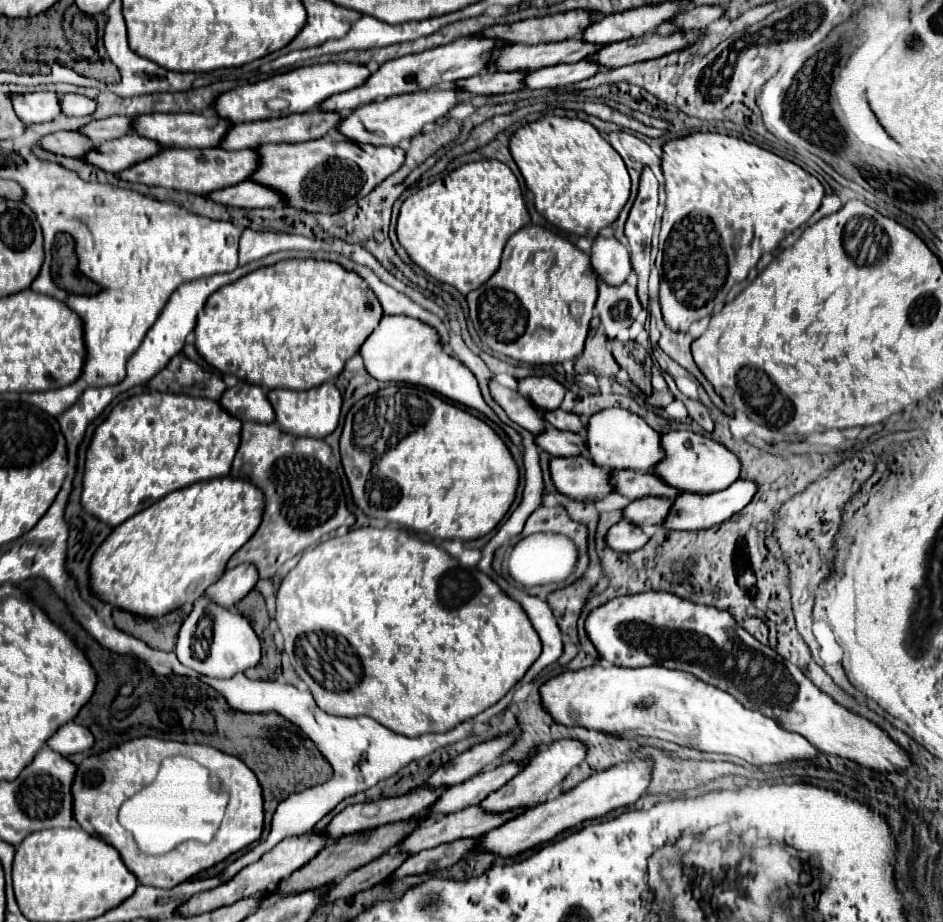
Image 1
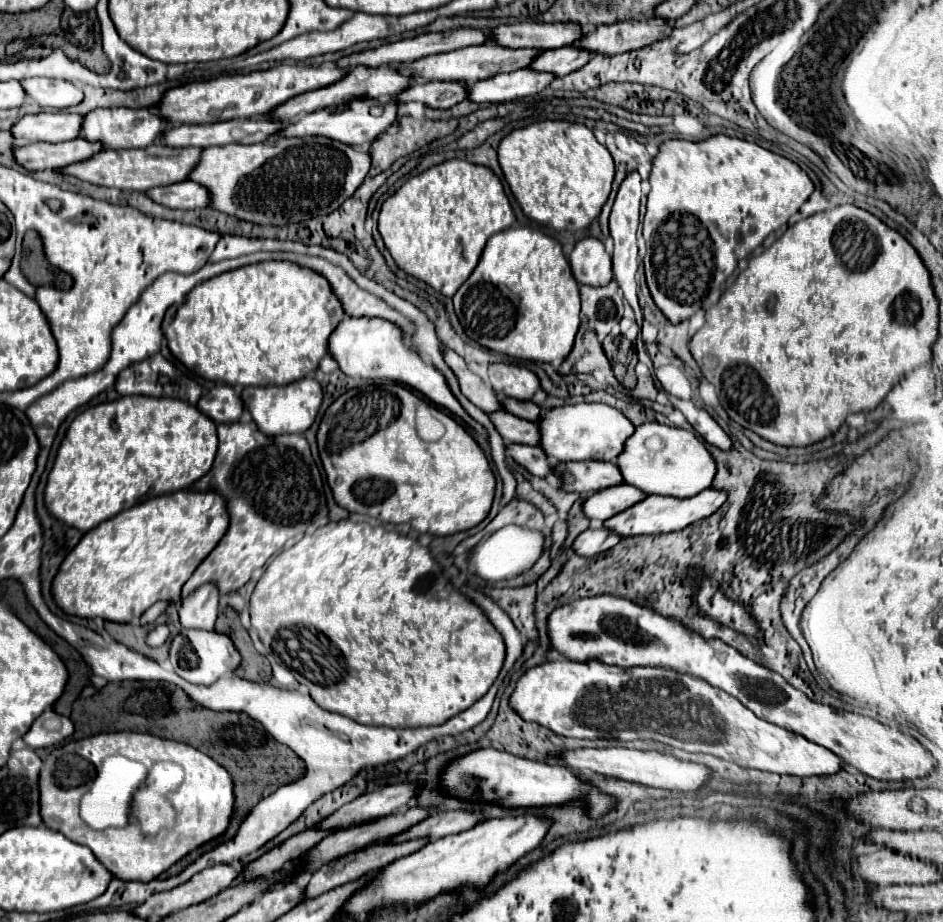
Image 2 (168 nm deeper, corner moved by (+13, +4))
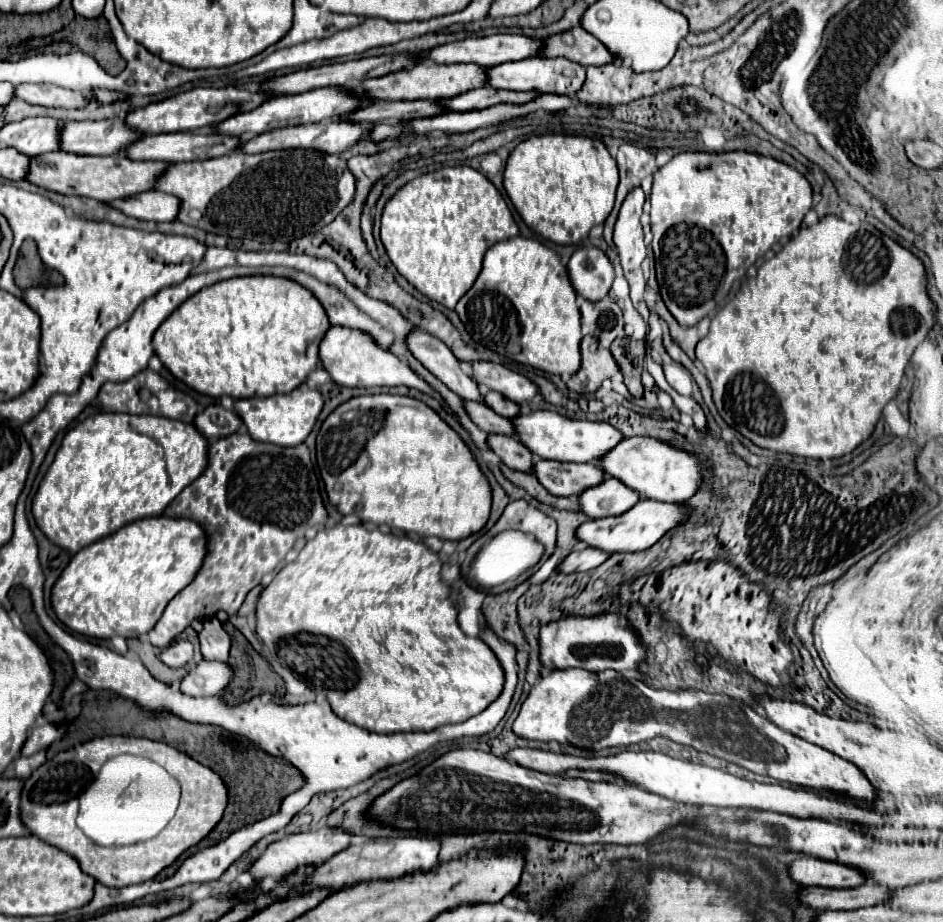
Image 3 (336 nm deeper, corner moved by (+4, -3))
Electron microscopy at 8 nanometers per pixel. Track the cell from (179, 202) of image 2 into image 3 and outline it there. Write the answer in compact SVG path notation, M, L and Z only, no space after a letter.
M147 191L127 199L113 201L111 207L127 213L129 217L137 217L145 221L175 221L181 211L179 203L181 203L179 197L173 197L171 193Z

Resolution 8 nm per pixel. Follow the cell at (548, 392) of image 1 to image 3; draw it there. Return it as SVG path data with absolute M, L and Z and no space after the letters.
M477 361L473 363L473 371L475 371L475 381L481 387L489 387L491 391L501 393L503 397L515 403L531 401L539 393L539 387L533 381L499 363Z

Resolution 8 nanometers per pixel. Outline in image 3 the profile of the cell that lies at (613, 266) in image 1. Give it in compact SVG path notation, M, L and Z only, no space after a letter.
M579 247L571 255L567 271L577 295L583 295L589 301L607 297L615 279L613 265L599 247Z

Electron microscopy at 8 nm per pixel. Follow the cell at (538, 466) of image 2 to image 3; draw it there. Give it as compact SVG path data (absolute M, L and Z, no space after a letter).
M489 435L487 441L489 441L491 451L495 451L507 467L523 471L523 473L533 473L533 455L525 445L521 445L519 439L503 437L503 435Z

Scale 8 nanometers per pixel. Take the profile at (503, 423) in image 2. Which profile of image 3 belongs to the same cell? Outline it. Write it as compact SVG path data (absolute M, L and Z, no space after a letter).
M465 401L465 409L467 413L471 415L471 419L479 425L479 429L483 429L487 435L509 435L509 437L515 437L517 431L515 431L515 425L505 419L505 417L499 417L491 407L487 407L485 403L473 403L473 401Z

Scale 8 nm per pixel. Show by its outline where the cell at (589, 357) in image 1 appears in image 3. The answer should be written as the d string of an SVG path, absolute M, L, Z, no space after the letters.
M583 339L581 343L581 367L579 371L567 381L567 387L575 393L593 393L599 389L601 381L615 375L619 369L607 349L593 343L595 339Z

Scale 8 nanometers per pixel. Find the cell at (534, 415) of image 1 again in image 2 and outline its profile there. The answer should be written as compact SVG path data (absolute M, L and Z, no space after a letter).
M444 348L444 350L442 350L442 356L446 358L446 364L450 366L450 370L456 374L456 378L458 378L458 382L460 382L462 394L464 394L472 404L476 404L476 406L482 408L484 412L494 412L494 410L500 410L500 408L502 408L498 396L494 394L494 390L488 388L476 374L472 374L472 372L466 368L466 362L464 362L454 350Z

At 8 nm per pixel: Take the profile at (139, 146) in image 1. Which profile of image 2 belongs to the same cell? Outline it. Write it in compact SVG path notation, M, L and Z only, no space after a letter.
M74 138L58 144L48 144L48 142L36 142L36 144L24 144L24 146L16 144L12 148L12 156L16 164L24 166L30 172L36 172L36 170L48 170L48 168L50 170L64 168L68 164L86 160L100 150L102 150L102 144L98 142Z

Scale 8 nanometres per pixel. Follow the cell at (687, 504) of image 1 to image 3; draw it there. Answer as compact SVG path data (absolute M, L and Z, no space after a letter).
M651 499L639 501L635 507L631 507L627 513L619 517L603 517L595 521L587 521L577 529L577 537L591 547L599 547L607 553L633 553L643 551L651 545L655 545L667 531L685 525L691 519L693 509L689 505L675 505L675 503L659 503Z

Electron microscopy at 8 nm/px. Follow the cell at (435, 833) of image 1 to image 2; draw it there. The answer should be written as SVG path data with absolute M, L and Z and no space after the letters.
M410 840L410 842L402 842L402 844L366 846L366 848L362 848L362 850L356 850L356 852L352 852L352 854L346 854L344 858L338 858L338 860L322 866L318 872L312 874L312 878L310 878L308 886L306 886L306 900L308 900L308 898L316 898L316 896L320 896L320 894L324 894L324 892L328 892L328 890L334 890L334 888L342 886L342 884L354 882L354 880L370 874L370 872L378 872L378 870L384 868L386 864L390 864L390 862L402 858L402 856L408 856L408 854L412 854L414 850L420 850L424 844L426 844L426 840Z

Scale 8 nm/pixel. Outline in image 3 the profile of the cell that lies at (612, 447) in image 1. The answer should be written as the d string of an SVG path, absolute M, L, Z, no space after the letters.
M535 411L523 413L515 421L519 429L519 441L527 445L537 459L553 459L567 463L591 463L603 459L619 441L623 441L623 433L605 421L581 421L569 419L555 411Z

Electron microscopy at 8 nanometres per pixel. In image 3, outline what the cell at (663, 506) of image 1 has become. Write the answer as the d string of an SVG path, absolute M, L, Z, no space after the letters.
M607 477L603 485L597 485L597 489L587 489L587 493L579 495L579 501L589 519L619 517L639 501L639 493L623 485L619 479Z

